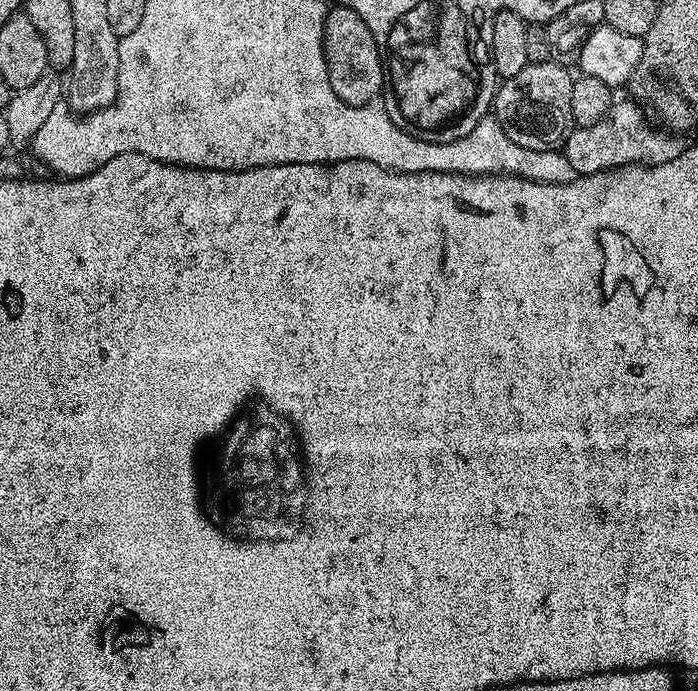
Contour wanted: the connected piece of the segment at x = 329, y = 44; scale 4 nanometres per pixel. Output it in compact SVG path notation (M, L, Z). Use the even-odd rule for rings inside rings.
M339 6L329 7L328 17L324 23L324 53L326 54L326 66L330 74L330 86L334 86L334 94L342 98L350 106L362 106L371 104L377 98L376 95L386 88L386 65L382 59L382 50L376 44L374 34L354 10Z

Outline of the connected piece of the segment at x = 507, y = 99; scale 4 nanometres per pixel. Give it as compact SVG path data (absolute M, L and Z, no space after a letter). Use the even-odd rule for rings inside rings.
M557 62L527 64L522 74L503 81L496 89L494 119L506 130L510 142L526 146L526 150L555 152L563 149L574 127L570 114L570 90L574 79Z

